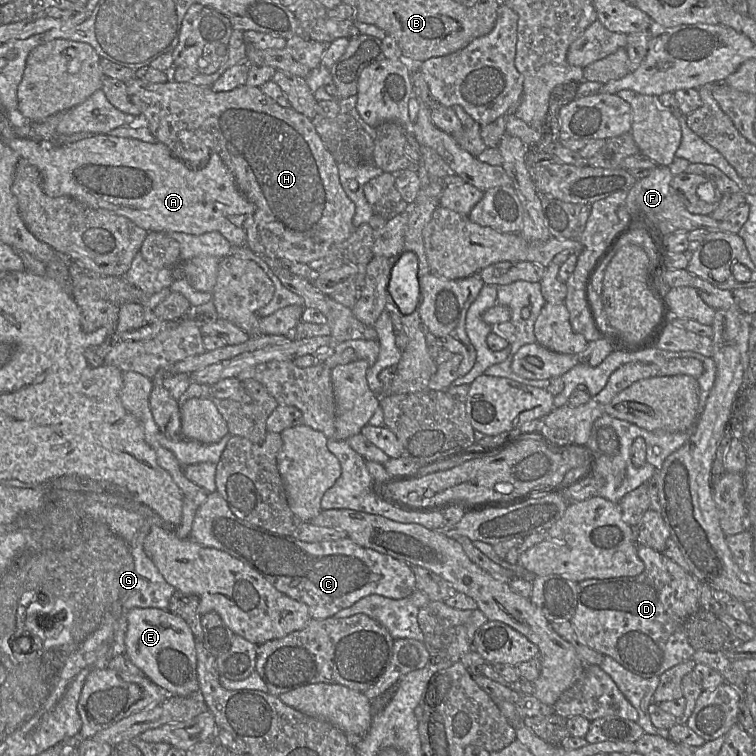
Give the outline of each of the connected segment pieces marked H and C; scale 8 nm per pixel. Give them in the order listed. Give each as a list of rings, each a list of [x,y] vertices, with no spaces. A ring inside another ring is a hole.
[[[134,77],[127,82],[127,92],[132,103],[140,109],[142,116],[147,120],[147,126],[158,142],[165,144],[172,154],[188,167],[203,168],[210,157],[210,150],[219,154],[234,176],[238,190],[255,205],[255,212],[247,229],[247,246],[255,254],[263,258],[287,259],[305,264],[325,259],[328,255],[342,257],[342,260],[345,261],[345,248],[348,240],[356,230],[352,223],[355,204],[346,195],[339,180],[337,162],[325,147],[311,119],[291,107],[280,106],[272,98],[264,94],[259,87],[246,84],[230,91],[214,92],[210,86],[198,86],[174,80],[169,80],[165,83],[150,83]]]
[[[217,491],[208,494],[197,508],[190,539],[248,564],[279,592],[306,604],[311,619],[333,617],[340,610],[372,594],[399,600],[410,597],[416,590],[415,575],[404,561],[364,548],[348,537],[307,543],[293,535],[272,533],[238,519]]]

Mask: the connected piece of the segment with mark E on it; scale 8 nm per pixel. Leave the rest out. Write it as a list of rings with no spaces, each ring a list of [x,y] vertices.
[[[132,608],[127,612],[125,654],[153,683],[179,697],[201,693],[196,657],[196,638],[188,624],[169,610]]]

